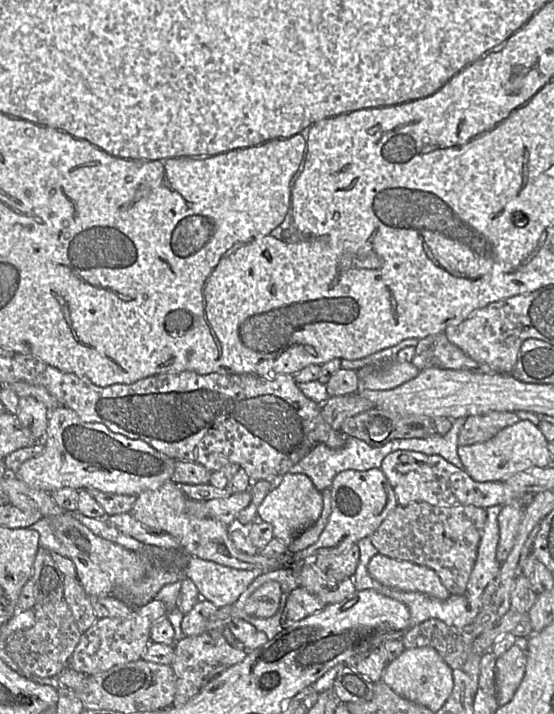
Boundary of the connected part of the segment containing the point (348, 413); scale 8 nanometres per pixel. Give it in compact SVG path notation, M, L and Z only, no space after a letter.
M354 392L330 397L322 405L322 415L334 430L339 431L346 419L371 409L374 409L373 403L361 397L358 392Z

